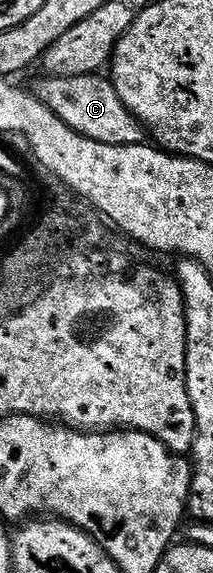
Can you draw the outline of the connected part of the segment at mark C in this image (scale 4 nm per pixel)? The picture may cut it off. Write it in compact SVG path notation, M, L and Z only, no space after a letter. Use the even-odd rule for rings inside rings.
M101 75L84 77L50 76L41 85L40 100L53 116L77 134L109 146L139 145L144 142L144 126L122 103L112 82Z

